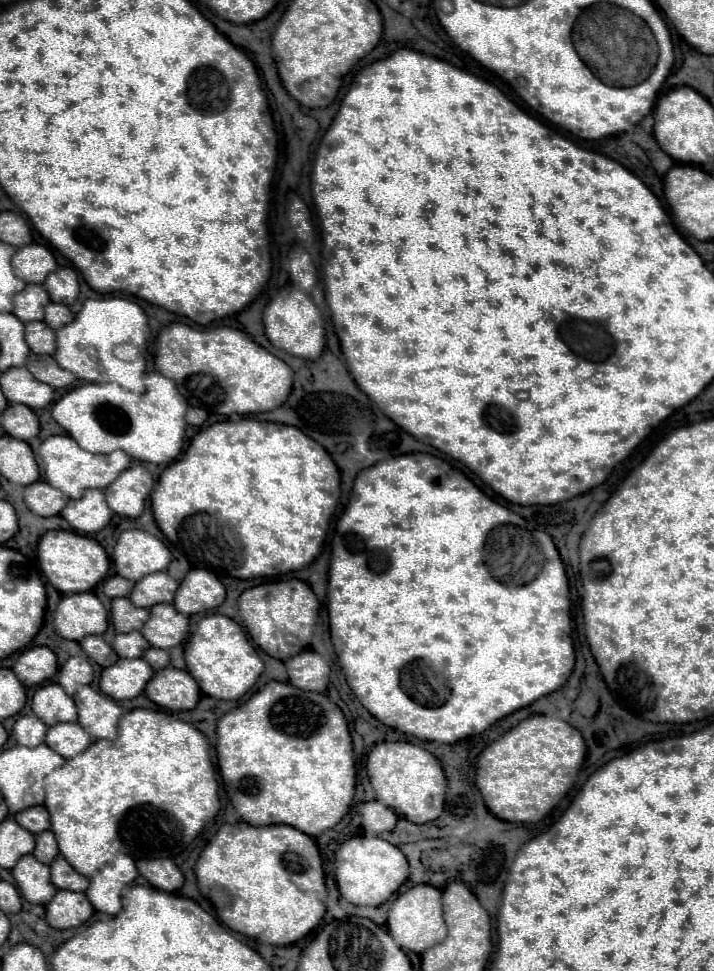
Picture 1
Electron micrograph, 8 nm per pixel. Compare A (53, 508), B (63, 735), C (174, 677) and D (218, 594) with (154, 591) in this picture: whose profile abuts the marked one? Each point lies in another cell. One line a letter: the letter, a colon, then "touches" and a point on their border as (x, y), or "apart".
A: apart
B: apart
C: apart
D: touches (175, 593)

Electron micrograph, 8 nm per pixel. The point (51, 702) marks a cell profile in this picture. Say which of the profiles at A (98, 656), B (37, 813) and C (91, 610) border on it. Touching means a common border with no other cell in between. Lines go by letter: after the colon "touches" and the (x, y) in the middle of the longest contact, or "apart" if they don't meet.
A: apart
B: apart
C: apart

